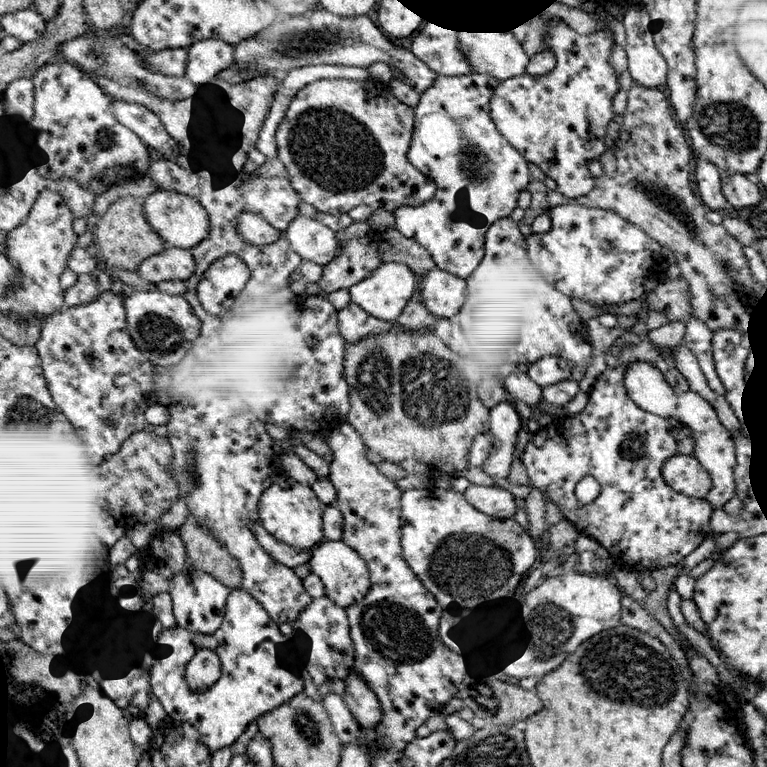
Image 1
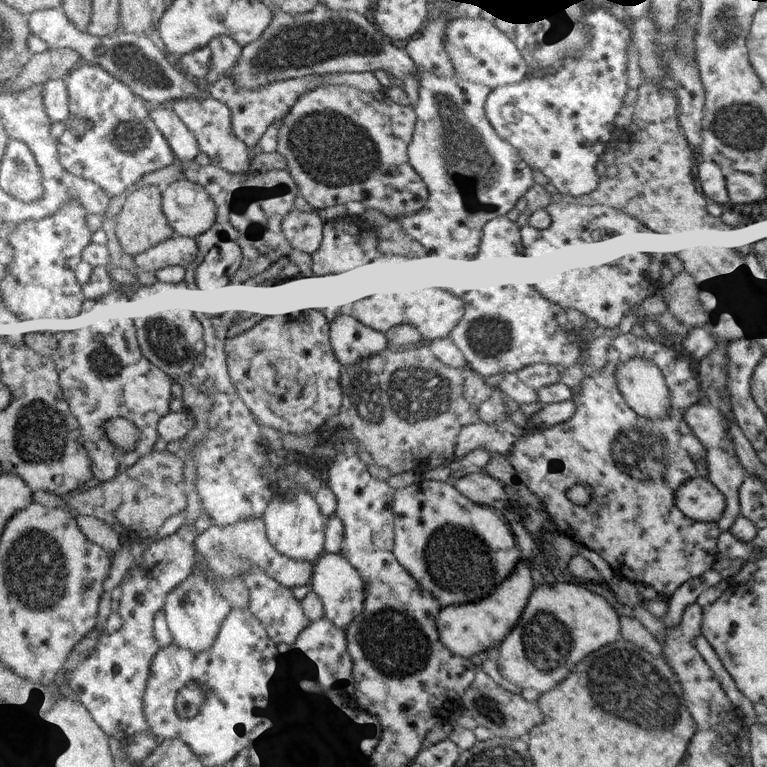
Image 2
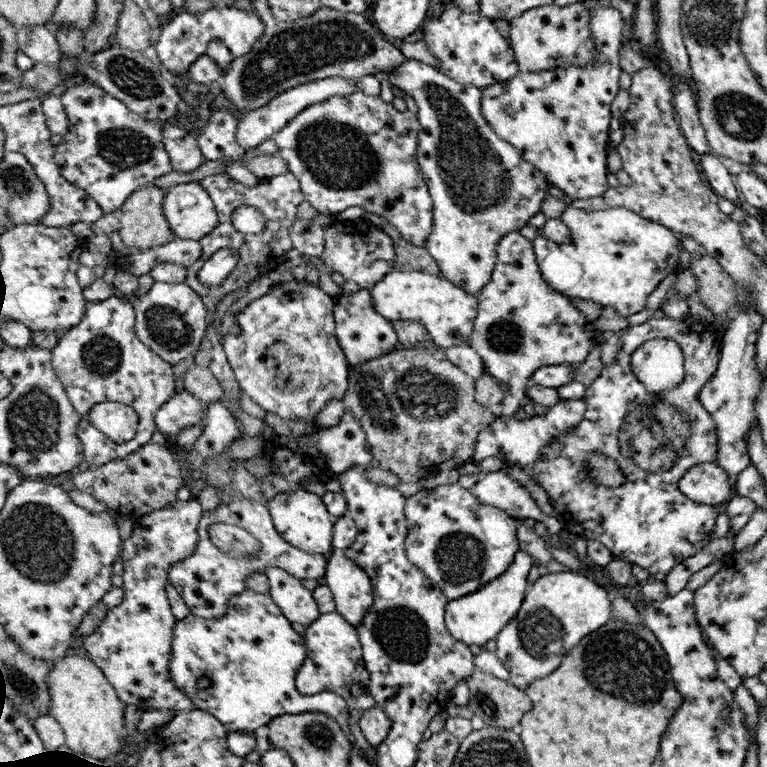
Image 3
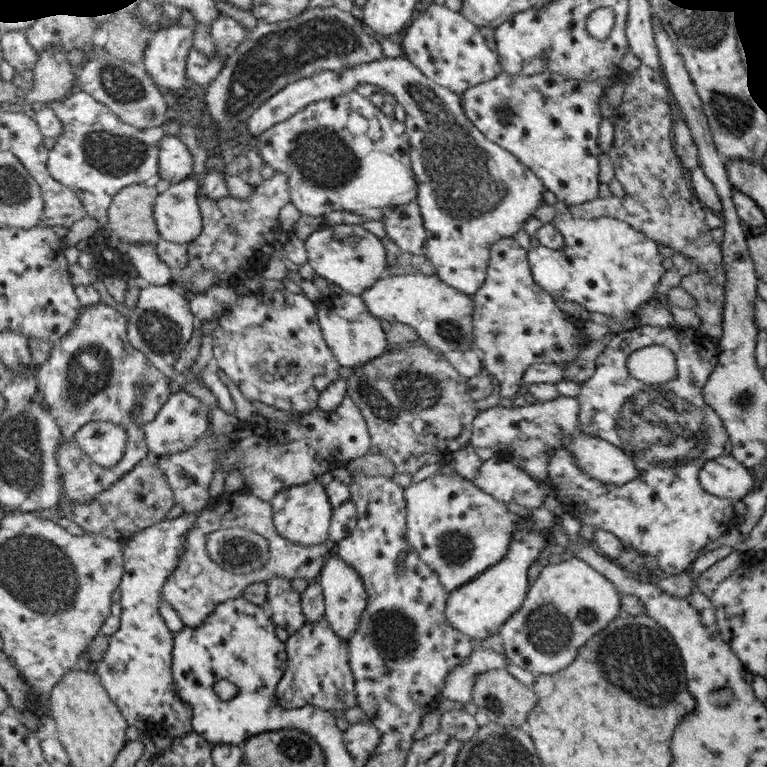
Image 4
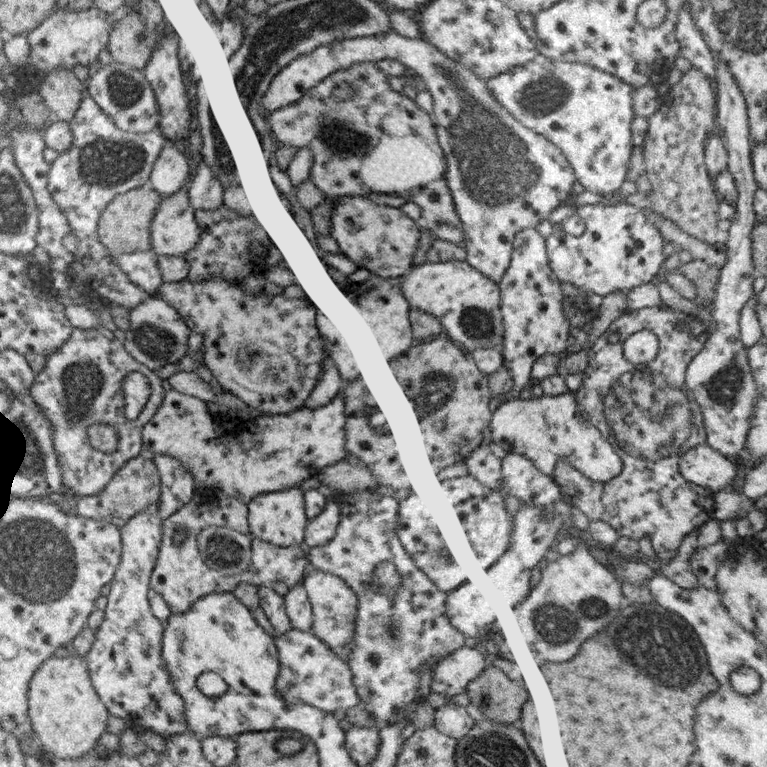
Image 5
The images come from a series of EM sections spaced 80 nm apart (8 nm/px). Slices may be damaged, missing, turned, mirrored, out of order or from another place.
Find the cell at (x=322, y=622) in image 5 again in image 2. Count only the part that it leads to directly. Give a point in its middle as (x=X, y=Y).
(x=342, y=593)

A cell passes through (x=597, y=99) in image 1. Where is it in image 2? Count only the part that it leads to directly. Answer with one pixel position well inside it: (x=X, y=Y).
(x=568, y=114)

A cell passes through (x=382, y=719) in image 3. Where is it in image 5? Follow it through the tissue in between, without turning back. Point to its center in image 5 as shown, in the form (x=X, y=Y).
(x=364, y=742)

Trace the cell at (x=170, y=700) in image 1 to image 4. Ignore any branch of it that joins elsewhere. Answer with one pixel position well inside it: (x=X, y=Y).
(x=238, y=643)

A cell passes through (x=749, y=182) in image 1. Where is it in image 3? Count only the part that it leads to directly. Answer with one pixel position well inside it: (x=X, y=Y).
(x=756, y=193)

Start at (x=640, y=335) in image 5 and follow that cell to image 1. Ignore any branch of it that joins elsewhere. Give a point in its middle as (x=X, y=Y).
(x=715, y=448)

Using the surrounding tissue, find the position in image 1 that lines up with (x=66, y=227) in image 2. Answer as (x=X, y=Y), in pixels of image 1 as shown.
(x=46, y=235)

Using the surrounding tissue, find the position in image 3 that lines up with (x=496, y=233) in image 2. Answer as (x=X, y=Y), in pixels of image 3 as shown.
(x=511, y=249)

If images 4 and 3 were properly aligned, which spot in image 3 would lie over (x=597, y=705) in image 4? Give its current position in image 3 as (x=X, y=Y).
(x=585, y=706)

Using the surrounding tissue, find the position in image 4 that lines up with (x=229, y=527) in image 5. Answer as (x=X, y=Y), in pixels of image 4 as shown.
(x=248, y=529)

